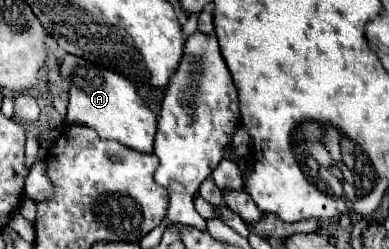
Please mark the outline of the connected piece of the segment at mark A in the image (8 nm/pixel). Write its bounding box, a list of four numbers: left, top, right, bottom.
[59,54,157,154]

